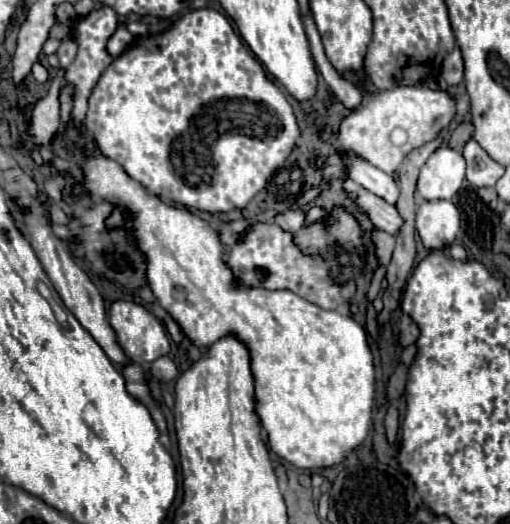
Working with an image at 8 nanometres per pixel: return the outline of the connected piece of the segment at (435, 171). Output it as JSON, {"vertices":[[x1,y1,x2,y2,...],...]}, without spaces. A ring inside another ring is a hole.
{"vertices":[[449,146,437,148,423,164,417,192,423,200,451,200,465,180,465,158]]}

